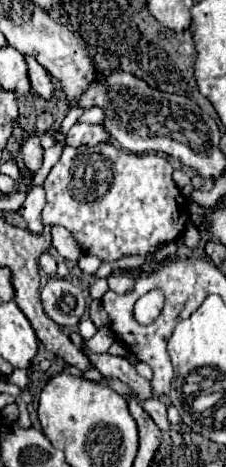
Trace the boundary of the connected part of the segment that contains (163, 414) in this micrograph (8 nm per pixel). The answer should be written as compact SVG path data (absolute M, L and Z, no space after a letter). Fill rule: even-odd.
M149 399L149 401L141 401L141 407L153 417L153 421L157 423L157 427L161 431L169 431L171 423L167 419L167 407L165 407L165 403L161 403L159 399Z

